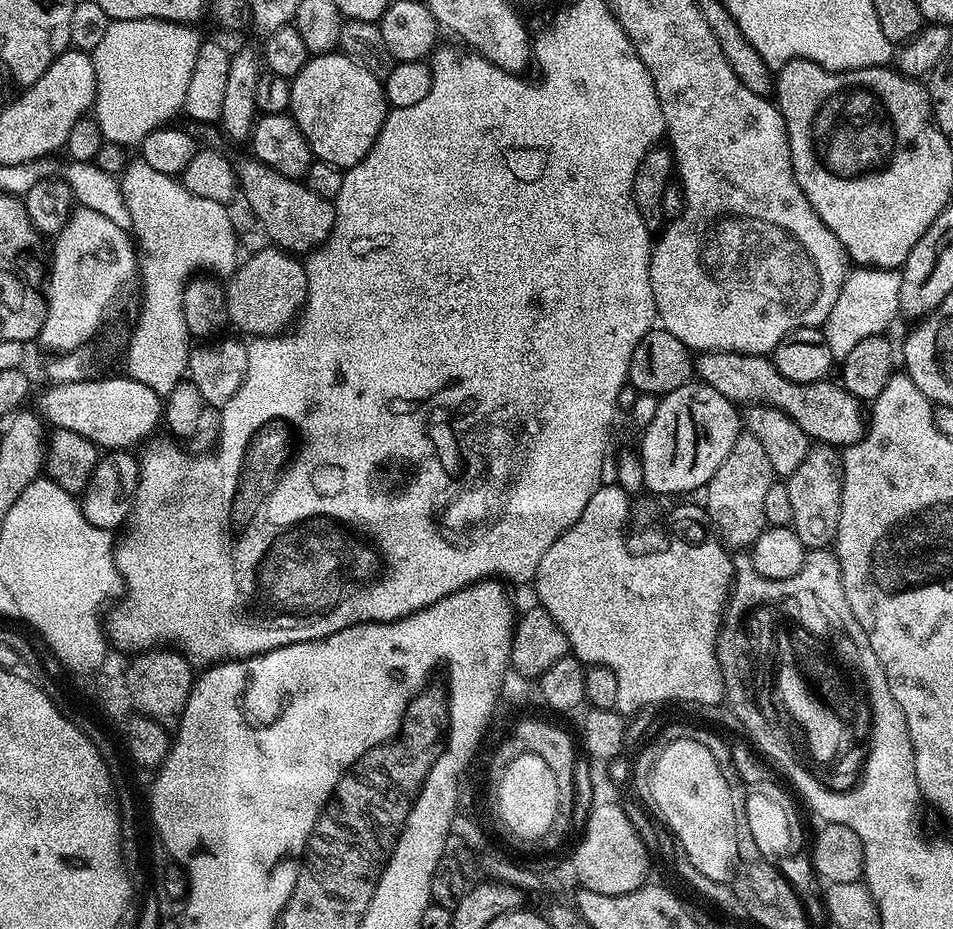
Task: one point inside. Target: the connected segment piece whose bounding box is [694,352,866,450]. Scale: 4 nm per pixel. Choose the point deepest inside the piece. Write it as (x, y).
(828, 414)

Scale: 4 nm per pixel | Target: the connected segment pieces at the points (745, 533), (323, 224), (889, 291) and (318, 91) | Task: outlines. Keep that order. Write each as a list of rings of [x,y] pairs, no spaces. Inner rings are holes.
[[[741,434],[734,442],[732,452],[726,454],[726,462],[722,462],[714,478],[706,485],[708,519],[725,548],[751,549],[752,543],[764,533],[766,514],[762,514],[762,505],[766,498],[766,490],[770,490],[773,482],[774,473],[770,466],[770,458],[766,458],[762,446],[758,446],[758,438]]]
[[[245,154],[235,161],[236,183],[239,195],[252,207],[258,223],[264,227],[275,247],[285,249],[293,254],[304,254],[322,244],[332,234],[336,210],[333,201],[314,194],[308,185],[300,180],[291,180],[288,176],[278,174],[266,162],[254,155]]]
[[[860,266],[849,271],[838,294],[838,302],[834,302],[834,310],[830,310],[822,325],[833,361],[843,362],[846,354],[850,354],[850,350],[854,350],[862,338],[879,336],[889,331],[887,328],[891,326],[892,319],[900,316],[901,290],[900,273],[891,268]]]
[[[333,50],[309,58],[306,66],[302,66],[302,70],[298,70],[298,74],[291,77],[290,84],[292,84],[292,89],[288,92],[288,104],[292,107],[290,115],[311,146],[313,157],[322,162],[334,162],[334,166],[345,170],[362,162],[362,158],[366,158],[366,154],[374,146],[390,111],[388,100],[384,97],[382,81],[358,62]]]

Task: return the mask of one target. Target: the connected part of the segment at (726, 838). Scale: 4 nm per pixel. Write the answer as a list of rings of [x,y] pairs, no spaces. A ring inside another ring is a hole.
[[[695,738],[687,740],[679,740],[678,742],[670,742],[670,746],[666,746],[662,750],[662,754],[658,758],[658,762],[652,768],[650,777],[650,792],[652,788],[651,803],[656,805],[656,811],[659,818],[665,820],[667,827],[673,837],[678,841],[682,852],[688,856],[694,867],[697,867],[702,874],[706,874],[707,878],[712,878],[714,882],[728,884],[736,875],[738,867],[738,838],[736,837],[736,815],[734,814],[734,798],[730,798],[730,786],[726,786],[726,778],[724,772],[718,766],[718,762],[714,762],[714,754],[710,754],[710,750],[706,750],[706,746],[702,746],[702,742],[698,742]]]

